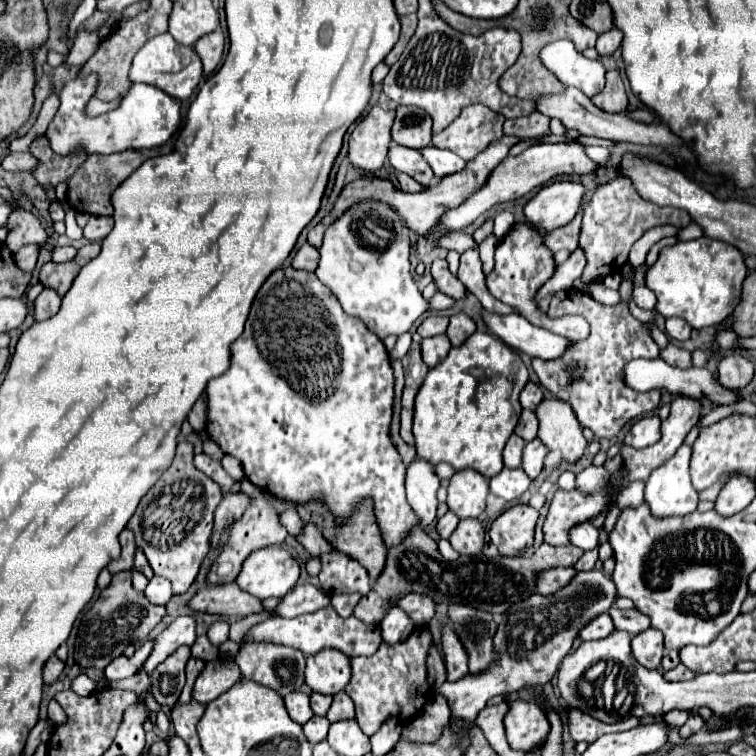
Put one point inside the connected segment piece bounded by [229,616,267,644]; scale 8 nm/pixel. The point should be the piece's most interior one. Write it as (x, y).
(238, 629)

